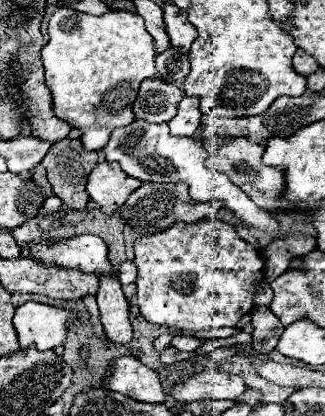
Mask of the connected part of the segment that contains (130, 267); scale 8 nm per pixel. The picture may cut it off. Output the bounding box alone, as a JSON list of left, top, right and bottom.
[118,261,136,283]

